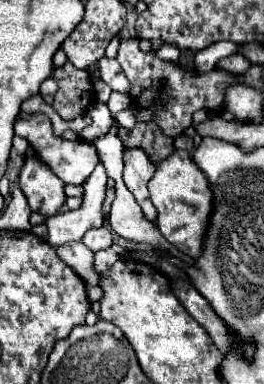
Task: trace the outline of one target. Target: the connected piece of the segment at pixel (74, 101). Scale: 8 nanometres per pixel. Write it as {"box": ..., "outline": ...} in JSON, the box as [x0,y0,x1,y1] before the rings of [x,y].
{"box":[54,61,92,121],"outline":[[[70,61],[54,69],[58,93],[54,95],[54,109],[64,121],[72,121],[80,115],[80,99],[92,99],[92,77],[84,69],[76,69]]]}

